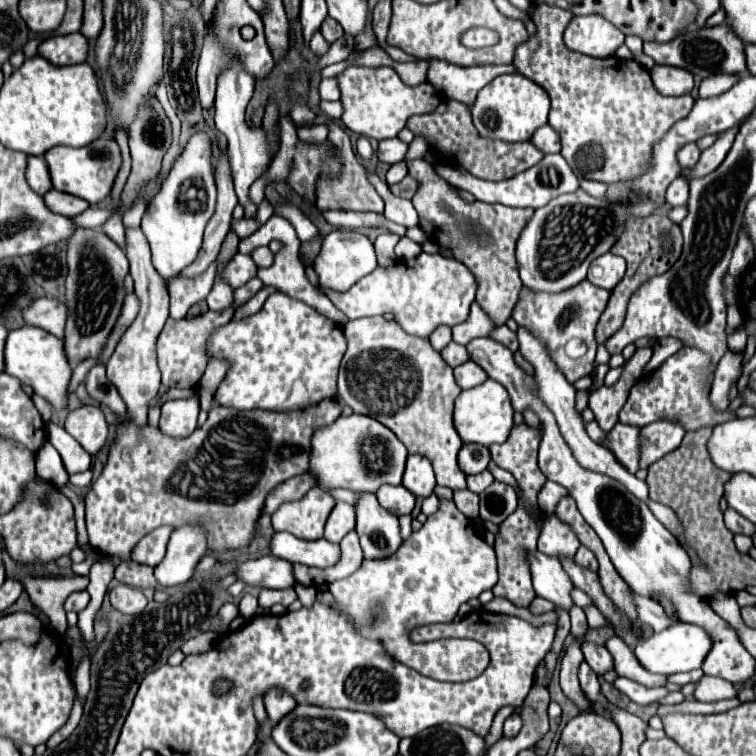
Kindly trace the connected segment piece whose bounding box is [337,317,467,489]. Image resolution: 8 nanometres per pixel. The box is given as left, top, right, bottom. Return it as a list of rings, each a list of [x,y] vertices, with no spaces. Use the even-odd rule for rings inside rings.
[[[363,317],[343,325],[347,339],[347,351],[339,369],[339,399],[353,409],[353,413],[369,415],[389,427],[399,441],[409,449],[409,453],[421,453],[431,459],[437,485],[449,489],[467,489],[465,473],[457,465],[457,453],[463,445],[453,423],[453,407],[461,389],[453,379],[453,369],[445,359],[431,349],[429,339],[411,337],[395,321],[385,321],[383,317]]]

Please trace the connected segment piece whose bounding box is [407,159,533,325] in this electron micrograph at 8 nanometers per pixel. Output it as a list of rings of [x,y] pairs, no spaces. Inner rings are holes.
[[[423,159],[407,161],[409,175],[417,181],[417,193],[413,195],[413,205],[421,219],[421,229],[427,233],[429,241],[447,245],[453,249],[455,259],[465,263],[465,267],[477,279],[477,303],[491,313],[497,325],[504,325],[510,318],[521,293],[519,267],[515,259],[517,239],[523,225],[533,217],[533,209],[517,209],[505,205],[489,205],[481,201],[467,203],[461,199],[459,191],[437,175],[435,167]]]

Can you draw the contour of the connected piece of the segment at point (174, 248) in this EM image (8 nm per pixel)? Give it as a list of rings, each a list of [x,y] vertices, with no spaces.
[[[195,133],[185,151],[177,157],[169,177],[165,179],[161,191],[149,203],[141,229],[151,247],[153,267],[163,279],[177,277],[187,265],[191,265],[201,249],[203,229],[211,215],[215,213],[215,179],[211,167],[211,141],[207,133]]]

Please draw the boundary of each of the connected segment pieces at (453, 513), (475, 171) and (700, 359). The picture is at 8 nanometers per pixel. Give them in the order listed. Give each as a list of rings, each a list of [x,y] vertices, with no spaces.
[[[441,501],[439,511],[429,515],[425,525],[403,541],[395,557],[389,557],[387,561],[365,559],[359,571],[355,571],[347,579],[331,583],[329,591],[337,601],[335,607],[343,609],[345,613],[351,613],[355,617],[355,623],[359,625],[359,631],[365,637],[379,639],[385,645],[385,649],[401,663],[415,667],[419,673],[439,681],[467,681],[481,675],[489,665],[489,653],[483,645],[481,653],[463,653],[463,661],[457,661],[457,657],[451,657],[451,653],[437,653],[427,647],[417,647],[407,639],[407,633],[417,625],[443,623],[453,619],[463,603],[467,603],[473,597],[479,597],[481,591],[493,589],[495,583],[497,583],[497,559],[493,547],[489,547],[485,539],[475,533],[471,521],[455,507],[453,501]]]
[[[445,99],[439,109],[431,115],[415,115],[407,121],[407,127],[415,135],[425,135],[429,139],[431,149],[449,163],[465,167],[471,175],[485,179],[485,181],[503,181],[511,179],[517,173],[523,173],[525,169],[533,167],[543,159],[543,151],[539,151],[531,141],[527,143],[505,143],[505,141],[487,141],[479,137],[471,113],[465,105],[459,105],[459,101]]]
[[[679,349],[659,369],[643,375],[629,391],[627,403],[619,413],[619,421],[627,425],[645,427],[657,419],[677,419],[687,431],[695,431],[705,425],[719,425],[735,417],[729,411],[715,411],[709,405],[709,389],[705,387],[705,375],[709,371],[709,357],[699,349]]]

